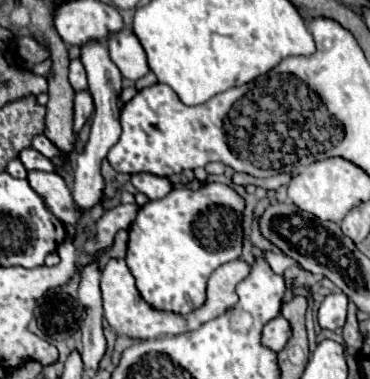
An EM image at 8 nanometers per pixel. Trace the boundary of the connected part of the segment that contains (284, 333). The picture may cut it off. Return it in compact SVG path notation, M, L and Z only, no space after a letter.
M282 315L272 319L262 331L262 343L276 353L284 349L288 339L290 339L290 323Z

